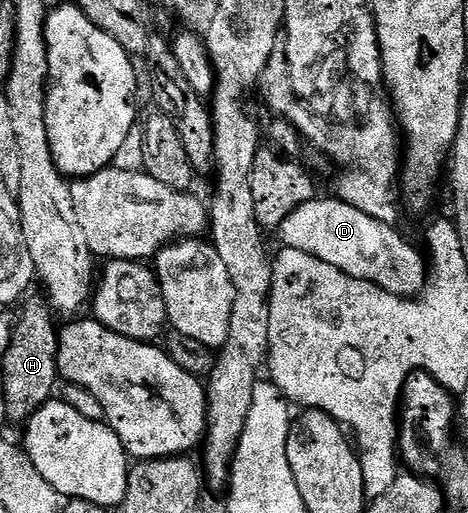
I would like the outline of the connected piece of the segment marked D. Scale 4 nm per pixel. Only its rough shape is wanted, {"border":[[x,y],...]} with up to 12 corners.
{"border":[[335,197],[276,230],[390,294],[413,298],[428,263],[400,231]]}

